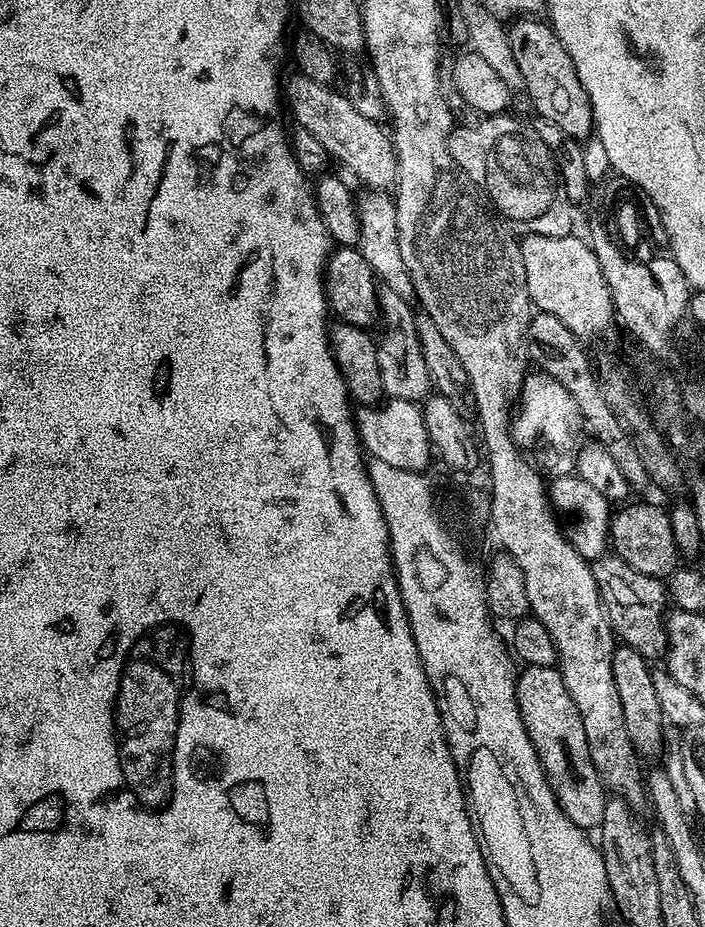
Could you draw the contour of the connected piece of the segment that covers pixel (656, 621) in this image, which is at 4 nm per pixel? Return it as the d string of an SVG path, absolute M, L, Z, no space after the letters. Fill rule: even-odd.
M615 554L601 556L592 564L592 573L596 576L596 585L600 587L600 599L604 601L613 633L640 656L663 657L668 651L666 609L670 604L665 581L634 570L634 566Z

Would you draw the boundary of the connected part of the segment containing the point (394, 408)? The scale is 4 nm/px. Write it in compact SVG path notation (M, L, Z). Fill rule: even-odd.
M385 399L375 406L364 406L355 413L356 431L369 457L398 466L400 470L423 473L424 467L434 460L434 449L424 425L424 410L414 400Z

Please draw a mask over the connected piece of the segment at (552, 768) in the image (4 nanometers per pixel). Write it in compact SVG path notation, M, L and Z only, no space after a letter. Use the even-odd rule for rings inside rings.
M528 666L523 669L524 673L519 673L516 685L516 701L520 707L520 717L524 719L524 725L528 731L528 736L532 739L532 744L536 748L536 753L540 755L540 763L544 766L544 771L556 793L556 799L560 801L564 813L570 817L575 817L576 813L576 780L597 779L596 768L592 765L592 759L588 753L588 743L586 742L586 730L582 726L580 712L576 709L574 698L564 685L564 679L560 676L559 667L553 666Z

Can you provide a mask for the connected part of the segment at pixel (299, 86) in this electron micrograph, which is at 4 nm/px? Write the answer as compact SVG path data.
M301 74L286 80L286 104L292 107L292 116L313 136L315 143L328 152L329 157L342 162L365 187L385 191L395 185L397 160L392 138L380 129L377 121L358 114L350 106L343 91L324 87Z

